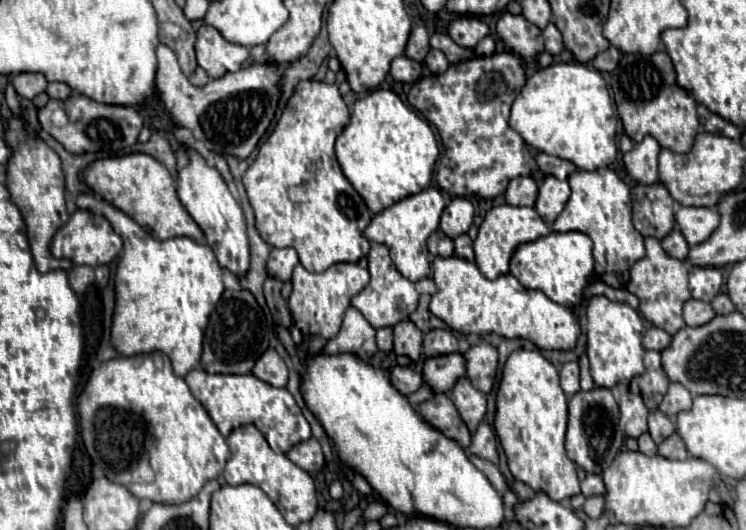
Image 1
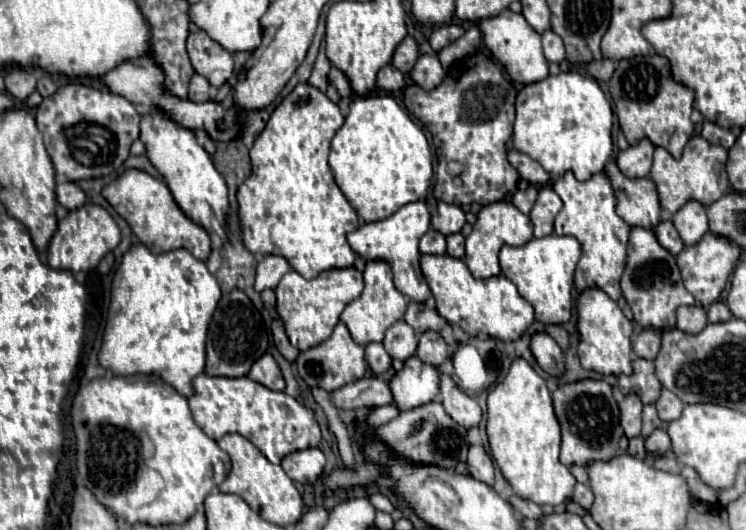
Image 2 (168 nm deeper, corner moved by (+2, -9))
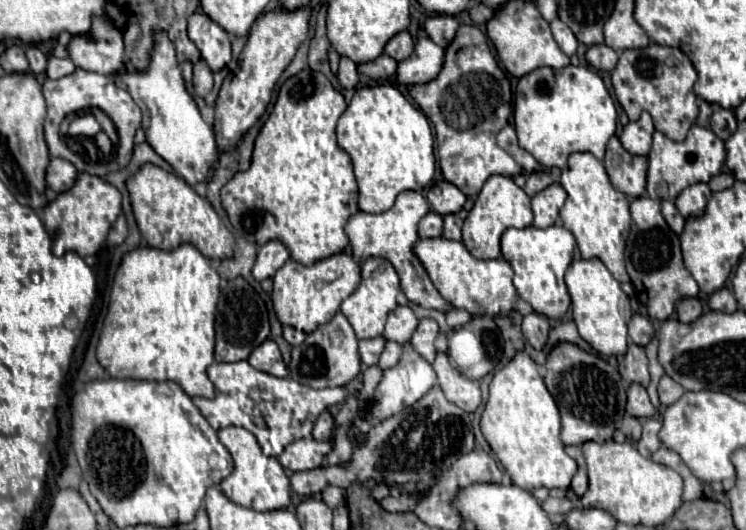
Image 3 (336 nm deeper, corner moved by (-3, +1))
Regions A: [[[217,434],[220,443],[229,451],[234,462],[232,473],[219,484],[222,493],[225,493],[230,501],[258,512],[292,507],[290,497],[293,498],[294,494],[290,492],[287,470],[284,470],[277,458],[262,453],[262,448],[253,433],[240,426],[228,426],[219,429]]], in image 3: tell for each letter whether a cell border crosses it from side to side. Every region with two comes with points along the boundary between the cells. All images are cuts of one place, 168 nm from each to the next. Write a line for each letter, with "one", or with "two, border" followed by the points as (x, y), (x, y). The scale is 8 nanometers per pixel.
A: one

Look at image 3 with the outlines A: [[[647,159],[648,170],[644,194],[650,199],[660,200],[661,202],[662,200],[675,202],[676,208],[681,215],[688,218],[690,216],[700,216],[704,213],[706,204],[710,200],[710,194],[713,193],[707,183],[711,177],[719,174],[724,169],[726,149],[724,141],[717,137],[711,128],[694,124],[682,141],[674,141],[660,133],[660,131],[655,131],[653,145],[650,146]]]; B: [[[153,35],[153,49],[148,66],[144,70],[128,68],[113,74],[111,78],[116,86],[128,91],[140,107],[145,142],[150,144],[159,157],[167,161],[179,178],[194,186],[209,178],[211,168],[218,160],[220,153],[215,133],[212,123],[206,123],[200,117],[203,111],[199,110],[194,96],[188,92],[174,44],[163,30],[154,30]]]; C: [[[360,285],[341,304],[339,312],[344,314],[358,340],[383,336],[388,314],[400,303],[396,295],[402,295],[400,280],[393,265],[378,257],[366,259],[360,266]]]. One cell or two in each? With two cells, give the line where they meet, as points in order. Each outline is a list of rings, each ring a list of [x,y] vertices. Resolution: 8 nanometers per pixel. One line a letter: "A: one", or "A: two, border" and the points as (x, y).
A: two, border (706, 183), (700, 181), (690, 184), (675, 201)
B: one
C: one

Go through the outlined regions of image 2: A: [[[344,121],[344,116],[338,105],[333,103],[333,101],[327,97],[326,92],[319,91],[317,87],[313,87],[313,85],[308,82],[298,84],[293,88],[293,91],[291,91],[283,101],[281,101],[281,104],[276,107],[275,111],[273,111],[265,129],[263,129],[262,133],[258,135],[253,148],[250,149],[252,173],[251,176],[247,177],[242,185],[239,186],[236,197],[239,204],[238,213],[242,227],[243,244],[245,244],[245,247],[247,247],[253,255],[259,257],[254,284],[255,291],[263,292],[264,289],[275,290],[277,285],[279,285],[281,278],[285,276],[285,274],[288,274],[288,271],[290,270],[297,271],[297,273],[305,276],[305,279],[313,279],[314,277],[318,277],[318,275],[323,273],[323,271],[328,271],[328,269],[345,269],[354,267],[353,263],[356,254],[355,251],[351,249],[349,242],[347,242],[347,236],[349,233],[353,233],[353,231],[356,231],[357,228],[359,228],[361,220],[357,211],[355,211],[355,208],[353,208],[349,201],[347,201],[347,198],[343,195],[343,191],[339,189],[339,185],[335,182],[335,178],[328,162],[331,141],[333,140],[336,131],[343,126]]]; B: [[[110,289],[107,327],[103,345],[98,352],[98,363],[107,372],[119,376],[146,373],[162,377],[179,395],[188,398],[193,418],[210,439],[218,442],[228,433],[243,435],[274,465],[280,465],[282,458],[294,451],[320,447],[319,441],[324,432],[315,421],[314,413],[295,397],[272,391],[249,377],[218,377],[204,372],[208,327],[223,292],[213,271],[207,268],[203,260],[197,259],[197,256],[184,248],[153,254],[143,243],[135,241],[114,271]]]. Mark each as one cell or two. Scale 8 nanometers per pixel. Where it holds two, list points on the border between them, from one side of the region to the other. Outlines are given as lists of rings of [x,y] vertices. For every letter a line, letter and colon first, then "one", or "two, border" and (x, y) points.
A: two, border (259, 257), (265, 254), (278, 254), (287, 260), (292, 269)
B: two, border (203, 372), (200, 372), (192, 379), (191, 386), (193, 391), (188, 398)

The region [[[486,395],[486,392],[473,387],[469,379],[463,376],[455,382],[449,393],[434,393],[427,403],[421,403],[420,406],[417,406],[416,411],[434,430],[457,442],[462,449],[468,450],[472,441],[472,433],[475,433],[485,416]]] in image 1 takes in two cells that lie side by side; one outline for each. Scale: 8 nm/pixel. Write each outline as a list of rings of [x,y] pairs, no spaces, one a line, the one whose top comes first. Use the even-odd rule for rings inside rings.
[[[466,376],[459,378],[448,393],[470,433],[475,433],[483,421],[487,409],[486,395],[486,392],[473,387]]]
[[[434,393],[427,403],[421,403],[416,411],[434,430],[443,433],[447,438],[457,442],[462,449],[468,450],[472,441],[472,433],[455,409],[448,393]]]

